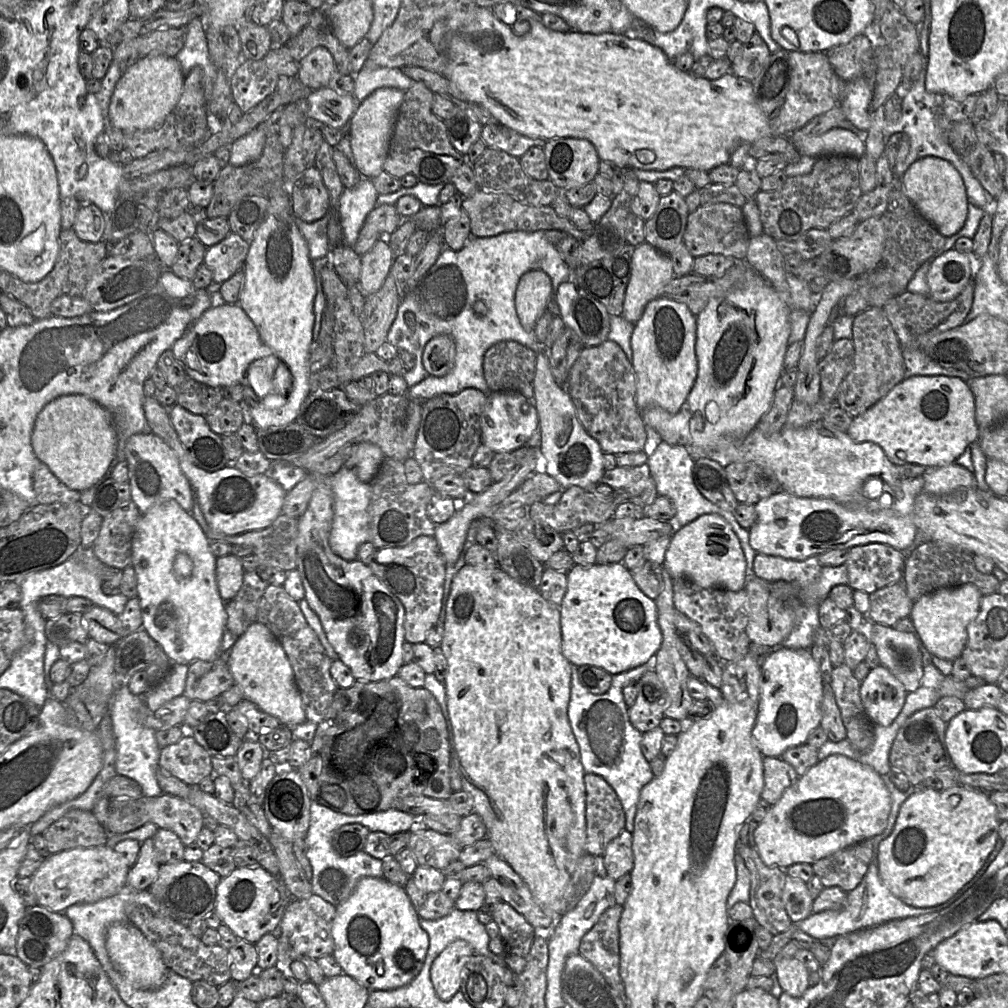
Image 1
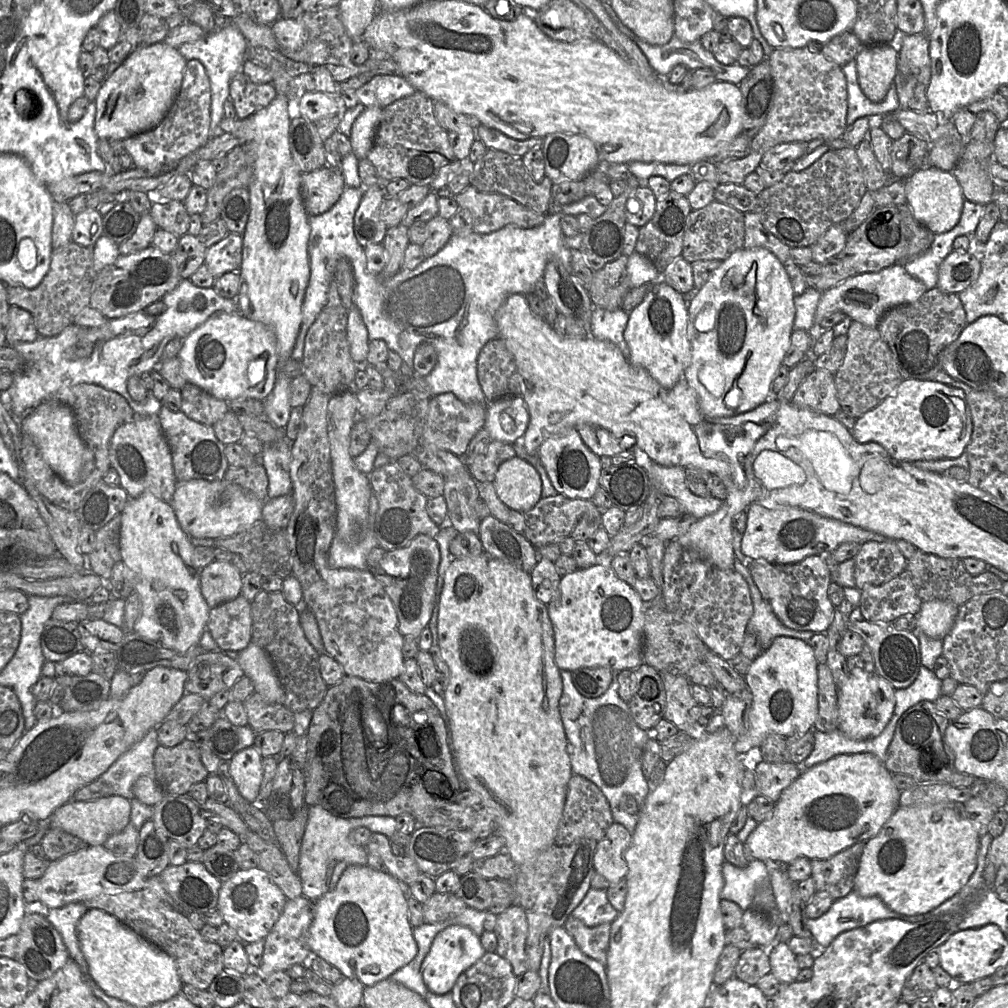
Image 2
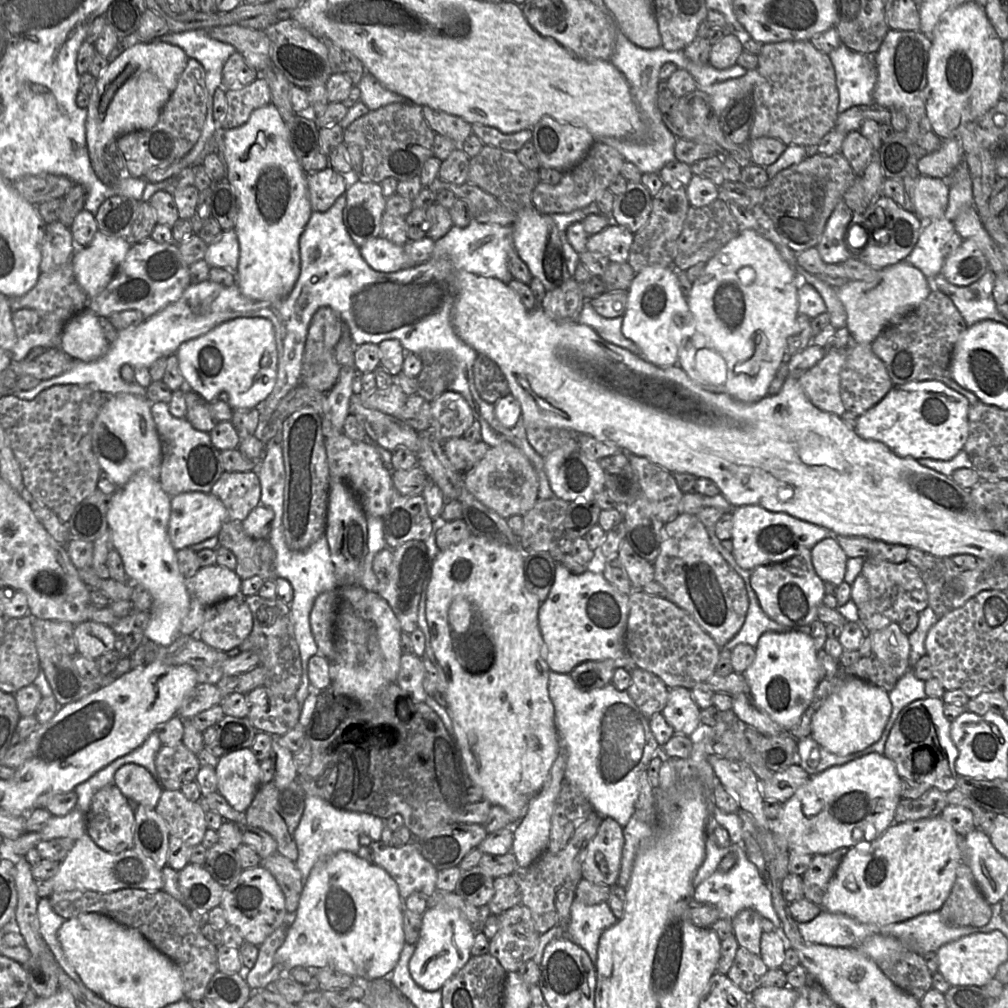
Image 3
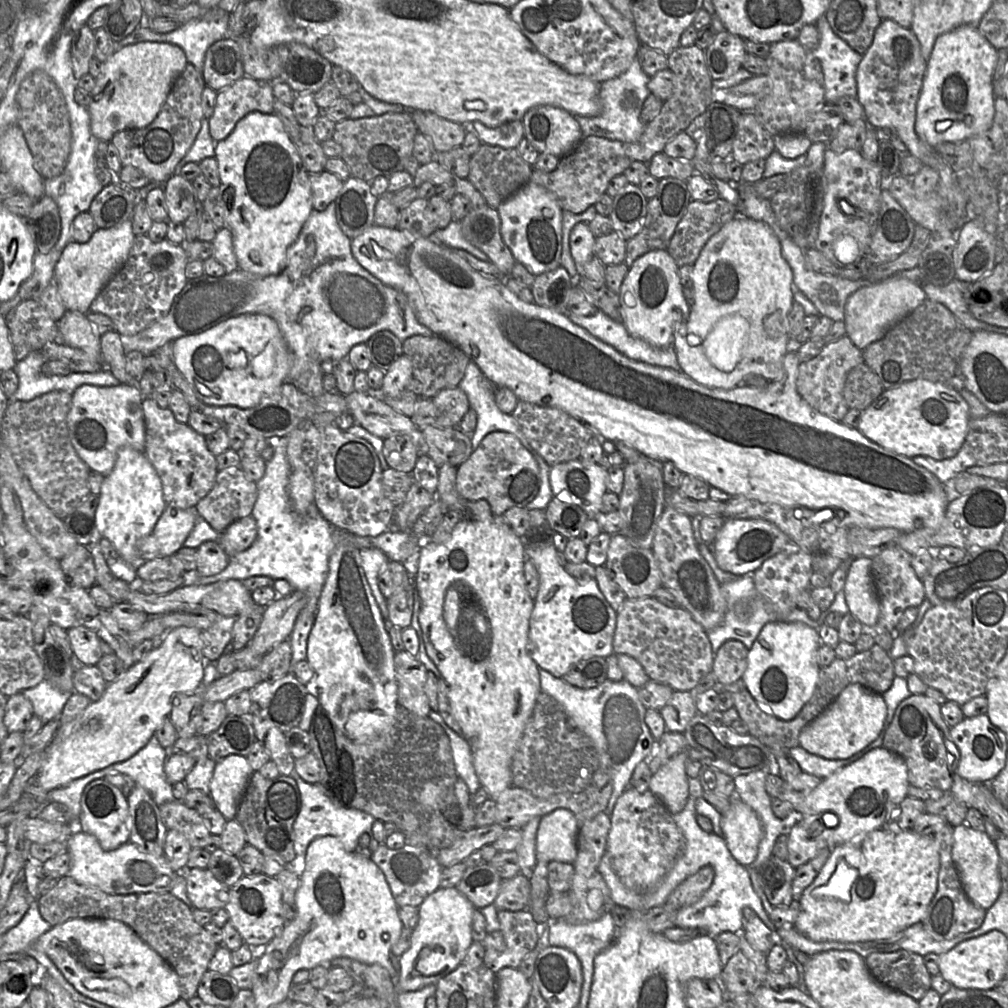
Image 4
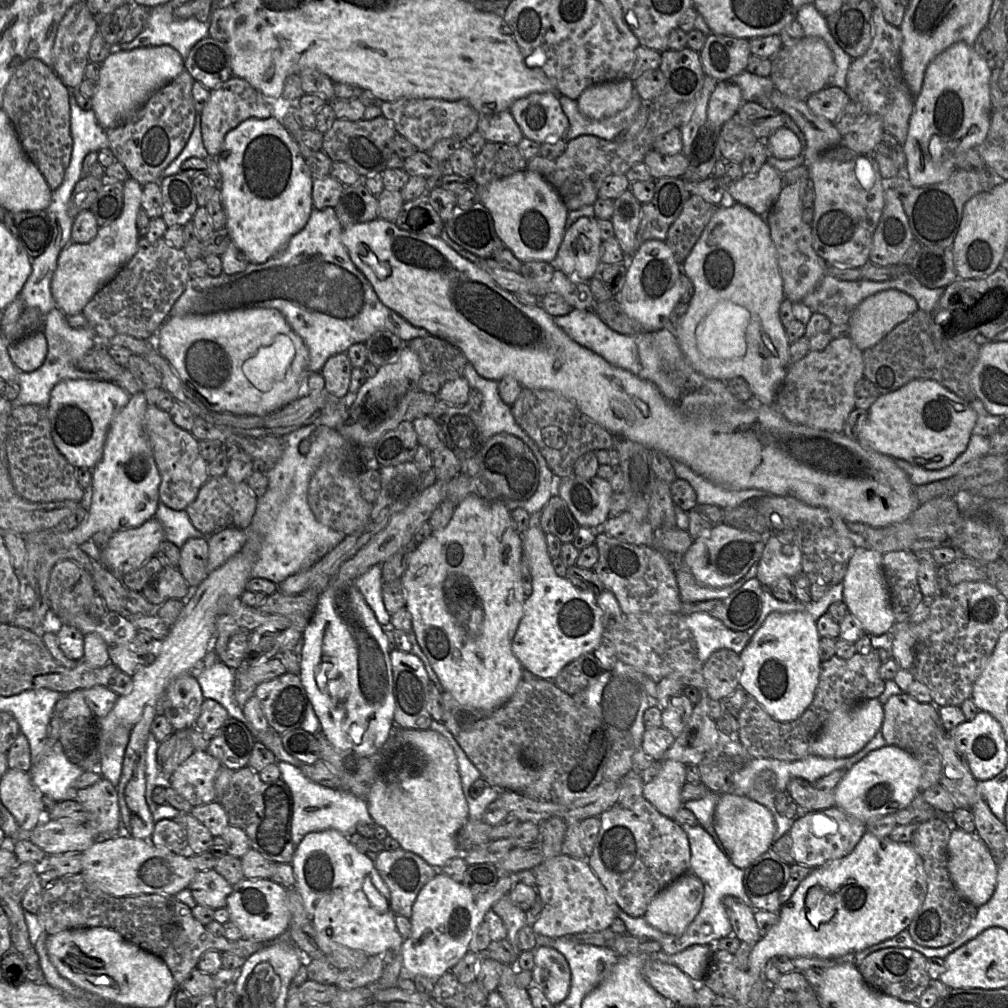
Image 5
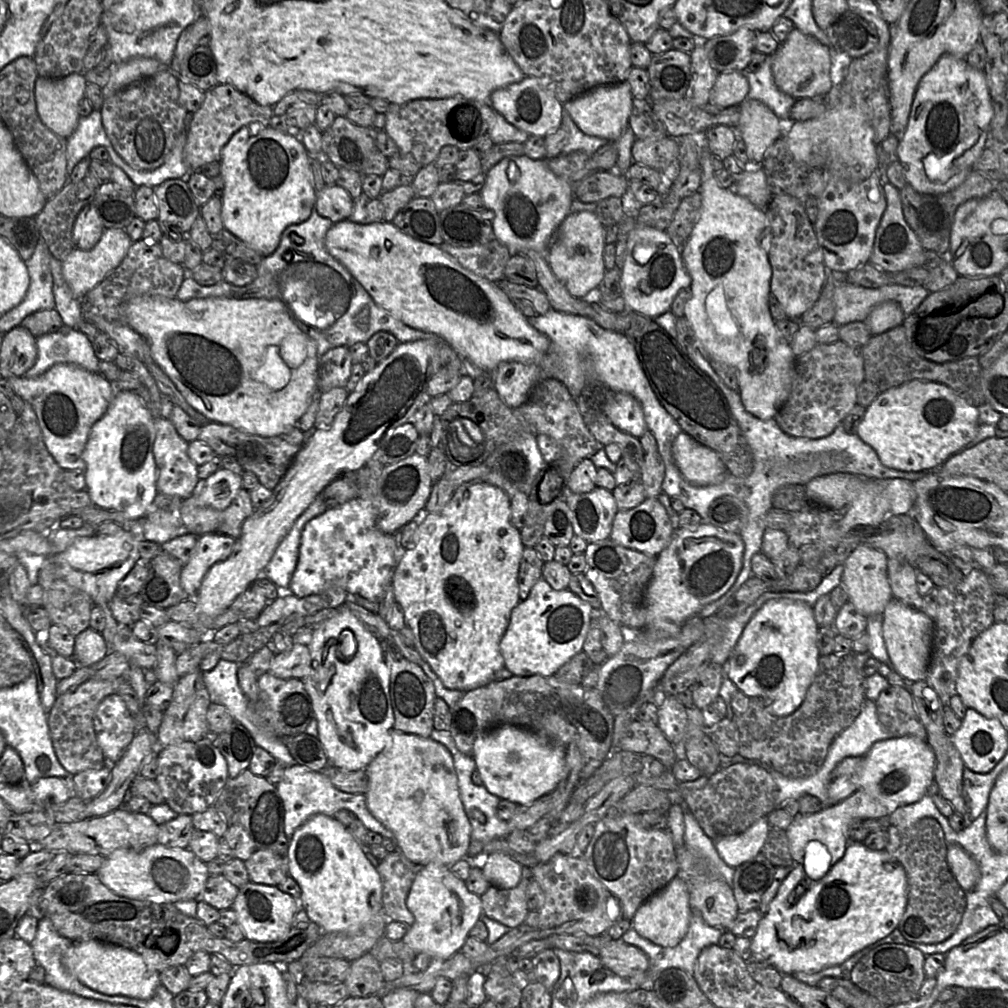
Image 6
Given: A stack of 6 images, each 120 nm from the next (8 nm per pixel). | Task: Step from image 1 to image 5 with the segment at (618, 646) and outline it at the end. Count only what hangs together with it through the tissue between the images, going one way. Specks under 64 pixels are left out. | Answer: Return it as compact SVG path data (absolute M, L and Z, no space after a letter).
M540 525L528 527L522 534L522 555L528 563L532 577L532 593L525 599L523 616L512 641L512 651L522 669L543 680L554 681L563 667L579 656L592 653L603 637L602 611L597 605L596 596L576 588L565 579L556 575L552 559L547 551L546 533Z

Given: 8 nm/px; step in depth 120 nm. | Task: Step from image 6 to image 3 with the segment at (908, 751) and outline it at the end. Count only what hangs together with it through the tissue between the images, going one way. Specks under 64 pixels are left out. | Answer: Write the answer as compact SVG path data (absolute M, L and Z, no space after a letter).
M875 752L869 753L842 765L829 767L816 775L810 776L810 778L797 789L794 795L783 804L782 813L779 817L781 825L784 829L784 835L789 845L789 852L790 850L804 851L812 856L816 854L828 854L839 848L853 848L859 843L870 843L876 840L890 825L894 823L895 810L900 799L902 798L901 780L902 778L897 774L894 763L884 754Z

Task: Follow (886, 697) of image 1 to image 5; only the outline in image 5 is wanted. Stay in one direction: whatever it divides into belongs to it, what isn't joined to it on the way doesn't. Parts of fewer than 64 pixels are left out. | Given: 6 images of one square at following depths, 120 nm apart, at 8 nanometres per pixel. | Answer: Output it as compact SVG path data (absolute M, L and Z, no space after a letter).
M878 699L835 709L812 740L811 754L825 758L843 758L857 753L881 729L883 715L883 706Z

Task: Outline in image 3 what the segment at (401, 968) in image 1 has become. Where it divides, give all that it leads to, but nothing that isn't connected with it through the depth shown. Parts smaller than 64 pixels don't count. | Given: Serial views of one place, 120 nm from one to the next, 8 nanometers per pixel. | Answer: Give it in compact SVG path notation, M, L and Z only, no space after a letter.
M344 850L323 858L312 868L308 878L304 882L294 921L288 929L284 943L276 952L276 962L281 964L286 972L296 967L306 967L310 970L336 969L353 978L361 978L367 981L389 978L399 961L401 951L406 943L403 928L403 903L404 900L400 896L397 882L386 870L375 863L370 863L356 854Z

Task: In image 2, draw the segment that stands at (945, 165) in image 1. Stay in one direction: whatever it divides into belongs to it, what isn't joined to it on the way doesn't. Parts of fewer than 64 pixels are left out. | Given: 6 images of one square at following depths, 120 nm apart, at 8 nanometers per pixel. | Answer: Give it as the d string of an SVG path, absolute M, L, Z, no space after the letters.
M924 166L906 179L905 195L915 220L932 233L948 232L959 222L965 198L952 172Z

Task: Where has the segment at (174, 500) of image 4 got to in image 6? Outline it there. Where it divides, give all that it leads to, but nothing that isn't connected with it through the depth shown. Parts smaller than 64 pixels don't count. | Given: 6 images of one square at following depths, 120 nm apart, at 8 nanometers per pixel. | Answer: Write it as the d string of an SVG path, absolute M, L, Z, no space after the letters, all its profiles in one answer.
M154 419L153 454L157 467L158 492L187 499L200 478L198 465L188 456L189 442L177 432L170 419Z

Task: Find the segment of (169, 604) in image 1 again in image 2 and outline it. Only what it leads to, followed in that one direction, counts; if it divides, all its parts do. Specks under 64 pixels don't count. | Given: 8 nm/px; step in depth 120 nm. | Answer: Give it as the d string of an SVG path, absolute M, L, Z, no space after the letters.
M145 492L137 498L130 498L121 512L120 552L121 560L133 576L133 588L141 600L141 612L133 632L159 642L163 646L186 652L199 645L206 630L210 607L200 588L200 571L193 566L195 546L181 528L171 503L152 493Z

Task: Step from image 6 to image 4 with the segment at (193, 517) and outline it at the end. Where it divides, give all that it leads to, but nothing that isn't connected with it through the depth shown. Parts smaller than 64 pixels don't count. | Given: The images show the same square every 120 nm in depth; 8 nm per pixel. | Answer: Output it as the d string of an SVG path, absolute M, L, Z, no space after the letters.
M240 467L218 472L210 492L195 505L198 516L205 519L213 529L222 533L236 521L250 516L257 501L257 483L251 481Z

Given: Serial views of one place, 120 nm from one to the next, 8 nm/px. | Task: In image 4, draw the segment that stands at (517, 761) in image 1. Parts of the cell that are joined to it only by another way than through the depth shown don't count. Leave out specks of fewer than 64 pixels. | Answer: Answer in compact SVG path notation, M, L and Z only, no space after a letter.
M494 517L488 521L470 521L461 519L454 527L450 538L444 543L437 544L425 540L419 549L417 560L401 562L413 578L414 587L421 601L419 623L422 629L423 640L428 656L435 663L448 687L448 697L455 718L457 719L463 737L470 744L476 774L482 786L487 790L491 799L496 800L507 788L512 786L511 764L523 735L525 726L530 719L536 698L541 692L539 667L527 651L529 643L529 619L534 606L525 587L523 566L525 561L525 542L518 537L501 517Z

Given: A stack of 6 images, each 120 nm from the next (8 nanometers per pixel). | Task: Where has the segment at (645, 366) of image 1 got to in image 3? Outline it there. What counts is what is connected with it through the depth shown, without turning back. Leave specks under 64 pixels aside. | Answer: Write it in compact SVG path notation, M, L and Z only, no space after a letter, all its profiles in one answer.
M647 266L643 268L636 273L627 292L622 334L639 347L642 357L648 362L658 367L676 365L681 341L679 319L689 313L689 308L671 267Z

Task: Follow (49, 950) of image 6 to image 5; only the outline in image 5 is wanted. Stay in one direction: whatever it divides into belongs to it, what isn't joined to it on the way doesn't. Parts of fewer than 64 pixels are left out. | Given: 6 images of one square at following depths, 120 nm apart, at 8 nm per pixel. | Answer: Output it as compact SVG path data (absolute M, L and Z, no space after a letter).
M43 930L37 942L34 944L35 951L38 955L38 964L41 967L44 974L44 982L56 989L68 993L69 995L75 998L82 999L83 996L97 1002L98 1004L108 1004L100 996L75 986L69 980L67 980L59 974L58 970L51 962L47 952L46 942L48 936L49 935L47 934L47 932Z

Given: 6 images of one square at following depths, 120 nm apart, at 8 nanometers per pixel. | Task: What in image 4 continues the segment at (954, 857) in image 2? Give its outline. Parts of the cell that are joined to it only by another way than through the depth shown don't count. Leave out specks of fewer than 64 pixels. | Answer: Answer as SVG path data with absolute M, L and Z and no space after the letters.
M881 828L866 833L856 841L853 841L853 843L837 845L832 848L832 853L820 873L804 890L799 901L794 903L799 907L799 915L794 923L794 927L801 934L816 942L838 941L856 943L890 938L911 925L921 923L937 890L939 866L938 845L933 835L920 835L912 830L894 832Z

